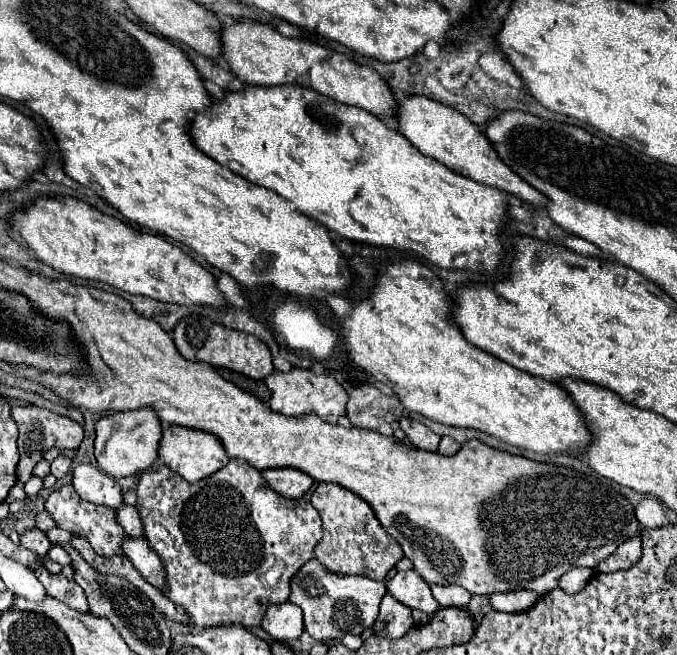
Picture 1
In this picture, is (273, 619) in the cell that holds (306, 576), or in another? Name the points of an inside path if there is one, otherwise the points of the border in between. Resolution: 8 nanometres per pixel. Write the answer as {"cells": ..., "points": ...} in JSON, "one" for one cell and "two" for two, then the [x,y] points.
{"cells":"two","points":[[287,601],[289,601],[289,603],[294,603],[295,605],[298,605],[302,609],[304,619],[304,631]]}

